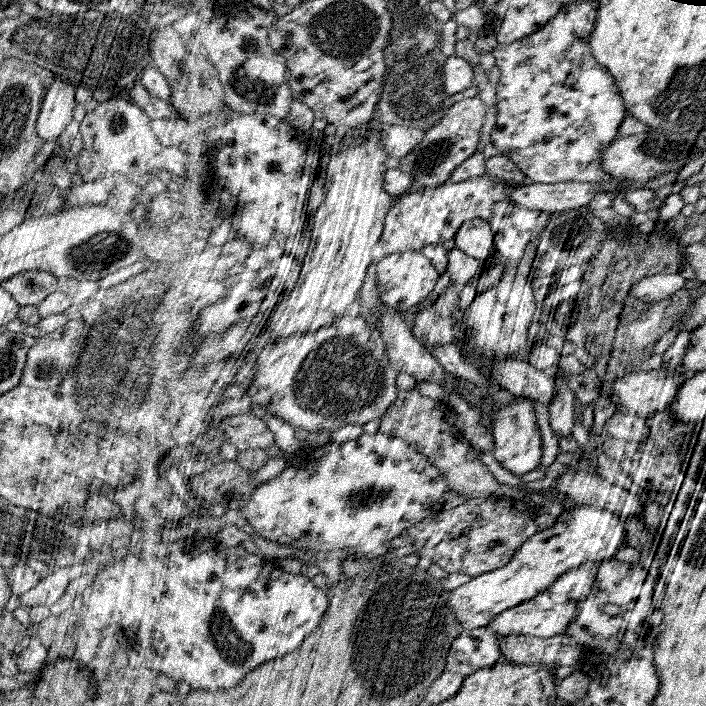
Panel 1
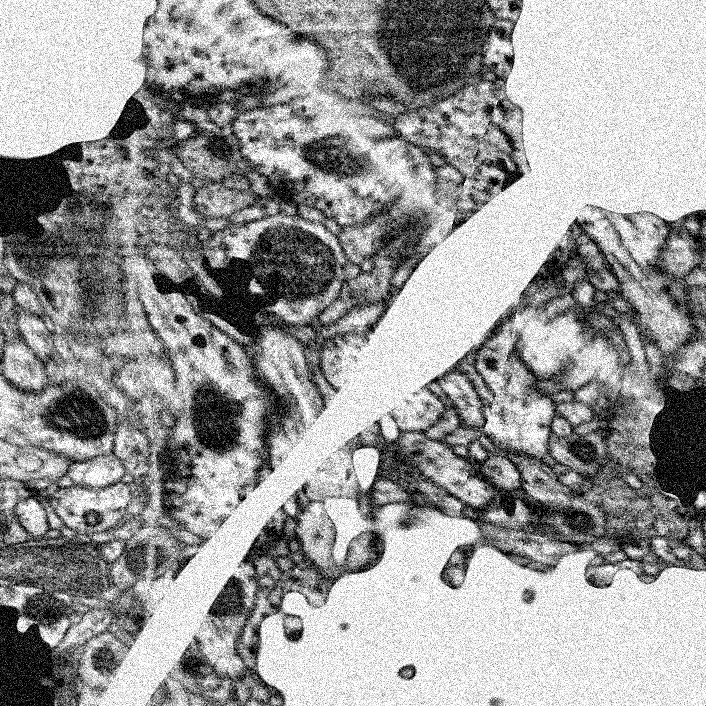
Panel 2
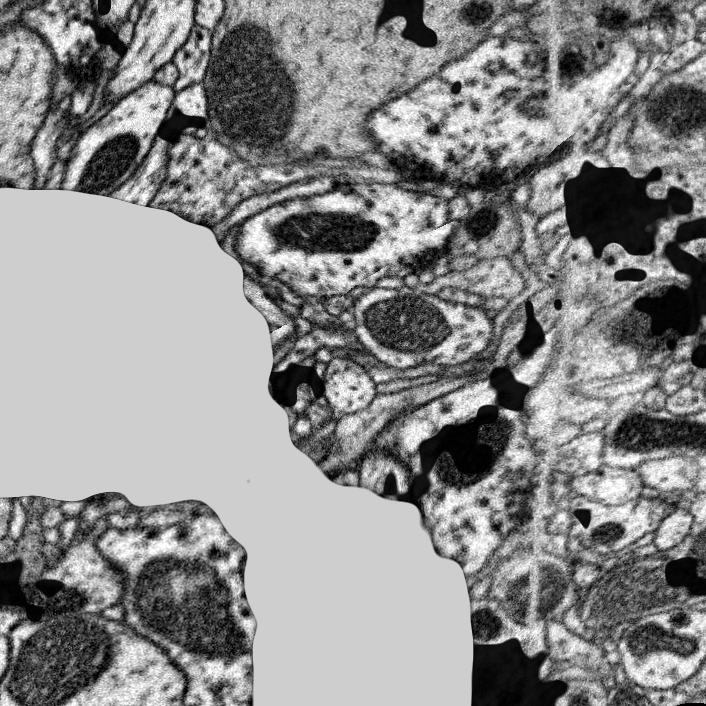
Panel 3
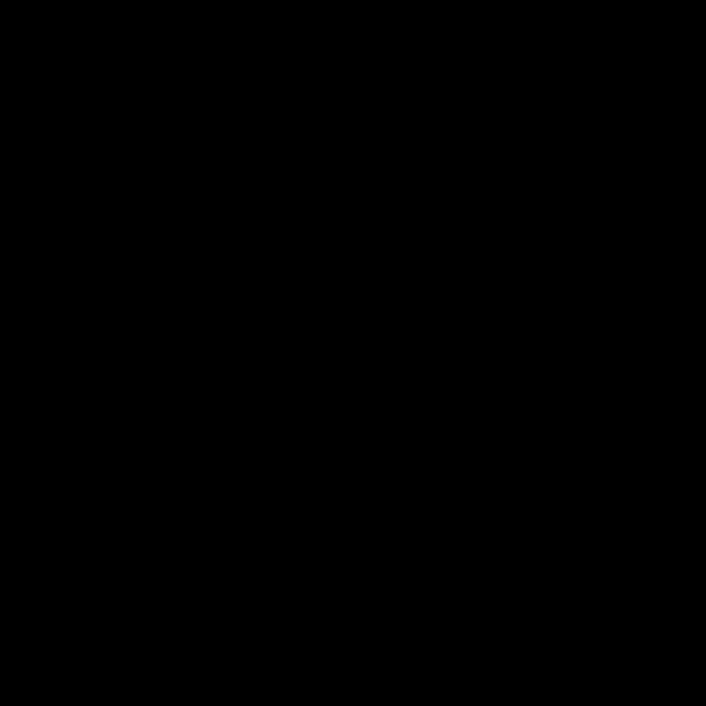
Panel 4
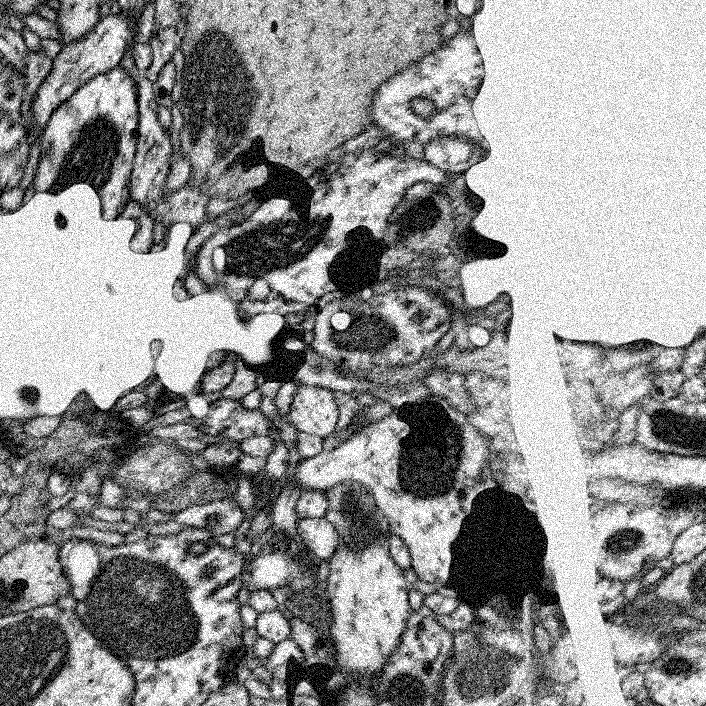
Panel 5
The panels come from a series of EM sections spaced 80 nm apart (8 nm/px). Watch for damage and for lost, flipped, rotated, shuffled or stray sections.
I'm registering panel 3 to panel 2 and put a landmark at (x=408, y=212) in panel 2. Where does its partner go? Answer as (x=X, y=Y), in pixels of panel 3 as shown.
(x=259, y=273)

